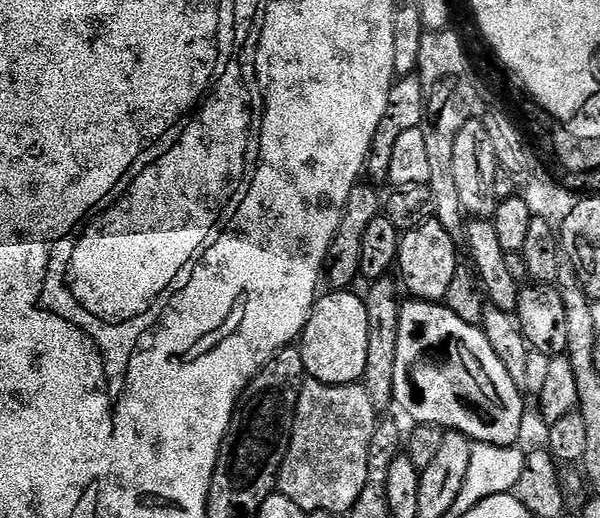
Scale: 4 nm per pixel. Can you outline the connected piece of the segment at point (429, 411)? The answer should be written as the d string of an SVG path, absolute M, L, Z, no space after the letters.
M408 300L401 305L398 364L394 364L394 402L413 418L413 423L442 426L445 431L457 430L476 444L516 446L524 426L523 397L521 387L510 380L506 364L498 360L498 352L490 348L490 340L479 325L462 321L444 304Z

